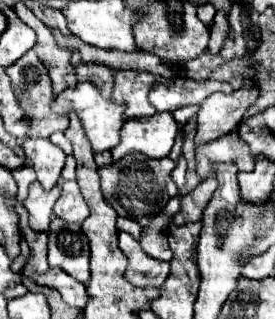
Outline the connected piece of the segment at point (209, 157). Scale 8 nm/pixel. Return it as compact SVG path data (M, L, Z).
M235 130L197 148L197 174L206 179L213 172L212 165L222 161L239 164L241 172L255 168L255 158L249 152L249 146L237 136Z

